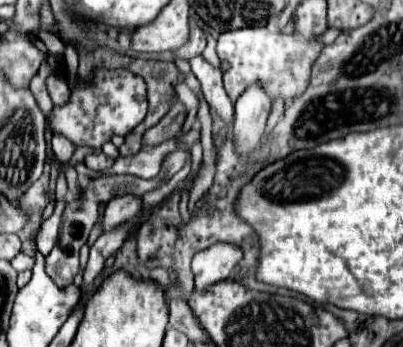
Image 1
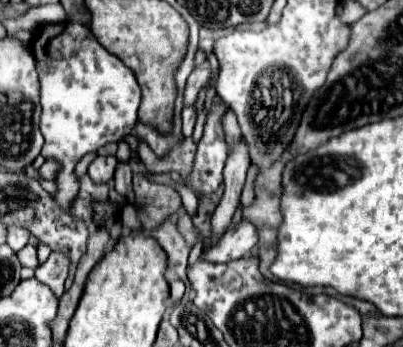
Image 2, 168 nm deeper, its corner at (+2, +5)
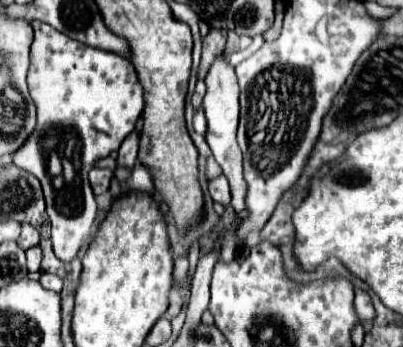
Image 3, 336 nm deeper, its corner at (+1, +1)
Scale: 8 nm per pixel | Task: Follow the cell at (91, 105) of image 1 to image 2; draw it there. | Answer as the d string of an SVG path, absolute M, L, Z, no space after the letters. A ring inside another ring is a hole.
M77 22L43 24L37 28L35 42L33 49L39 57L37 72L43 106L41 132L45 138L41 156L45 160L59 162L59 172L55 176L57 192L53 194L53 200L63 210L69 210L79 194L79 178L73 174L77 162L85 154L97 152L101 146L119 142L123 136L131 134L137 124L141 88L133 70L127 68L115 54L107 52L95 40L91 30Z

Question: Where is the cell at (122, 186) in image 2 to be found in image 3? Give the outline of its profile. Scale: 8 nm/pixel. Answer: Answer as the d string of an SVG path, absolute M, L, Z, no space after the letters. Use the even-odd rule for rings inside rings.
M132 132L118 150L118 166L120 168L134 168L138 160L138 134Z

